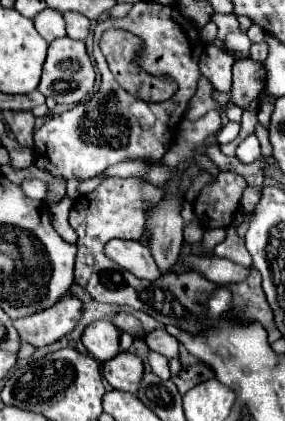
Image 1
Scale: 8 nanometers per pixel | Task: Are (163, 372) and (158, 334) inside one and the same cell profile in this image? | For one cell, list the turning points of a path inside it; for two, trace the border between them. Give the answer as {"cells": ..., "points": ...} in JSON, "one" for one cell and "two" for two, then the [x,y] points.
{"cells":"two","points":[[150,351],[156,351],[157,353],[160,353],[161,355],[168,357],[170,360]]}

